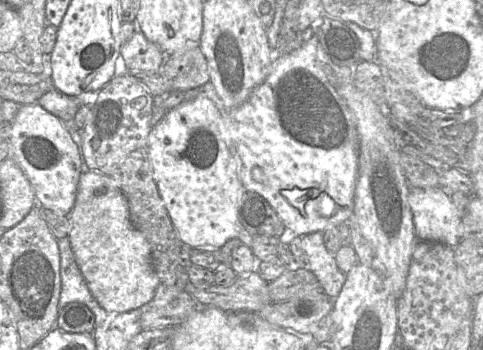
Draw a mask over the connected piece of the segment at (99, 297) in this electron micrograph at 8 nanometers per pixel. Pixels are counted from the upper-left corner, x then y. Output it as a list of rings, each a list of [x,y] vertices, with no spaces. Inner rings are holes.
[[[82,172],[69,214],[69,240],[79,269],[95,300],[110,312],[128,312],[149,303],[160,279],[151,261],[144,234],[130,218],[127,200],[110,176]]]

